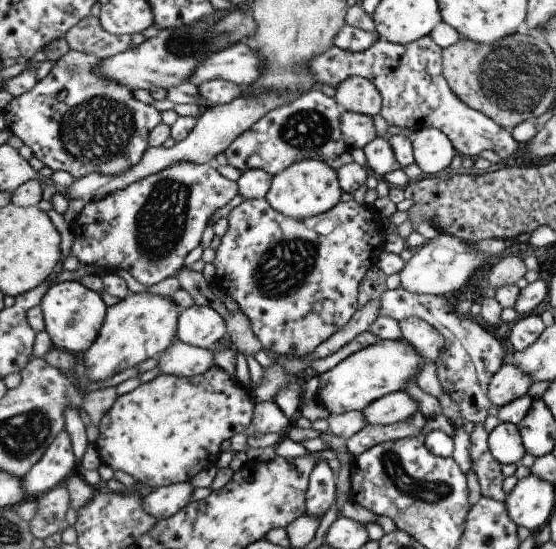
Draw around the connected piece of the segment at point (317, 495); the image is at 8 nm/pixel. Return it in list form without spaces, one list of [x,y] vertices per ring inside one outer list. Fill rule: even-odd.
[[[317,459],[307,481],[304,500],[304,516],[321,518],[326,509],[334,504],[334,482],[332,471],[328,468],[326,461]]]

